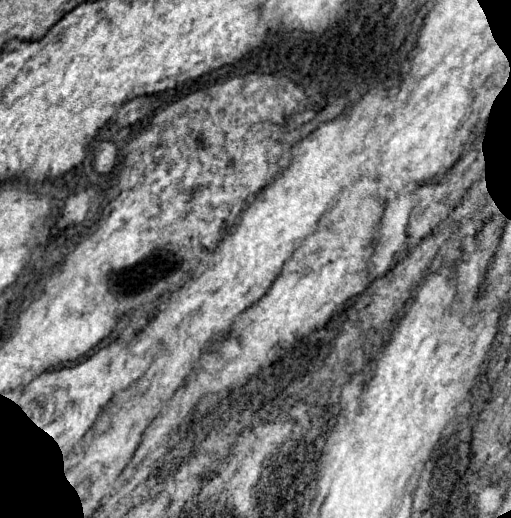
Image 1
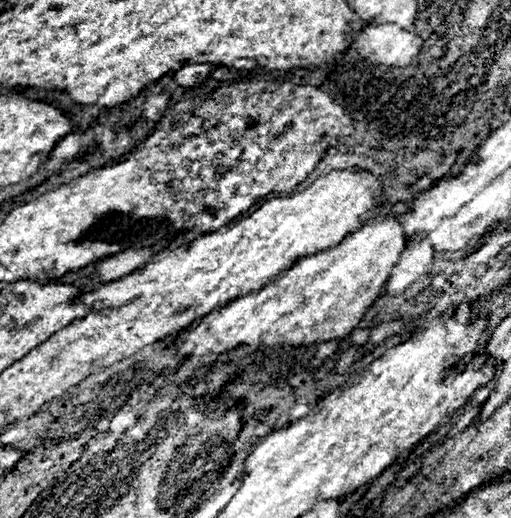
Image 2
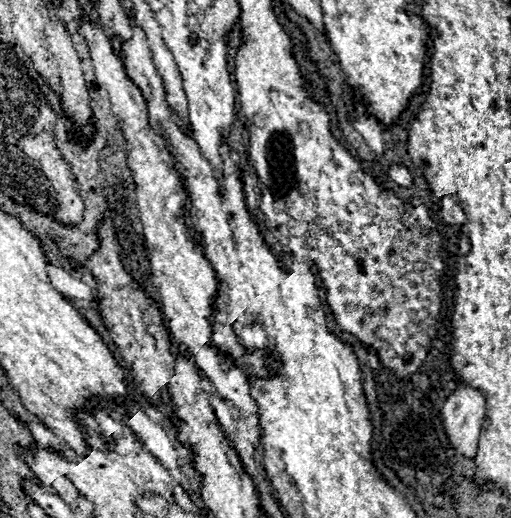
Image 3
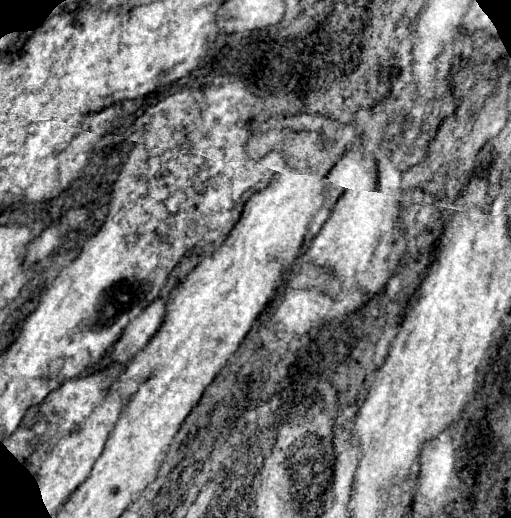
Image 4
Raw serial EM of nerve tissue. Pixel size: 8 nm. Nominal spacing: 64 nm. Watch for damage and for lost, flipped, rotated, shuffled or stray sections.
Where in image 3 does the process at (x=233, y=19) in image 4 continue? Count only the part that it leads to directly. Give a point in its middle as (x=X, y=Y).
(x=463, y=414)

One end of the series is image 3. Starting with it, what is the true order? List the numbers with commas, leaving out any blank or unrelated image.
3, 1, 2, 4

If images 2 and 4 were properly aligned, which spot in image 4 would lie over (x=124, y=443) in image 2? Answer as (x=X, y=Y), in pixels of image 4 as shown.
(x=230, y=484)

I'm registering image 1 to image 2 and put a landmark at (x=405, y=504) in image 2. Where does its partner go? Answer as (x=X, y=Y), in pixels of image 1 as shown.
(x=490, y=424)

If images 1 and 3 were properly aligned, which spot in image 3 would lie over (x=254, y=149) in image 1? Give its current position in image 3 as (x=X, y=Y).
(x=365, y=298)

